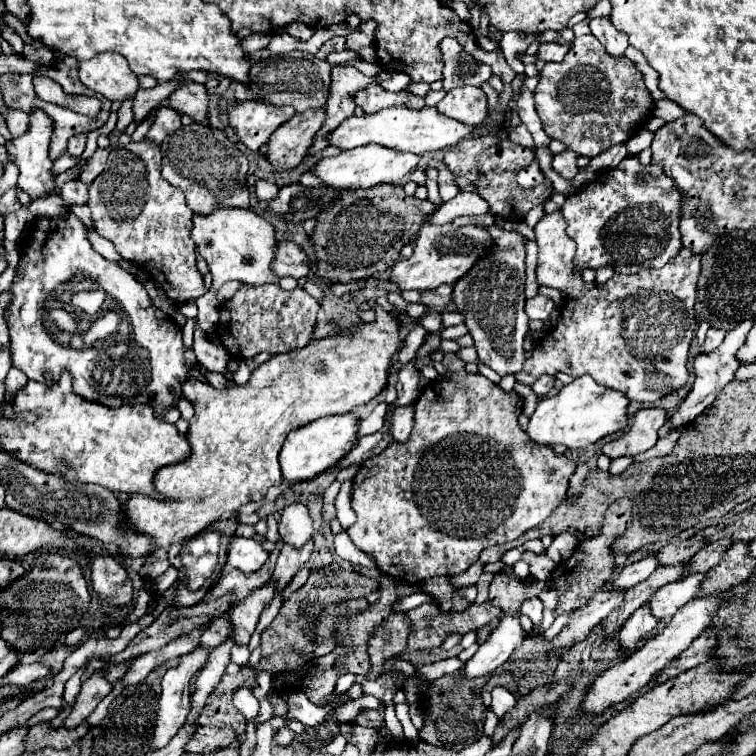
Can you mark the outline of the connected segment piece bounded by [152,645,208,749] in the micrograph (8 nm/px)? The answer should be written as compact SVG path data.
M200 645L200 649L194 649L194 653L180 657L180 663L166 671L162 679L162 695L154 727L152 749L168 745L168 741L184 725L186 715L190 711L190 683L194 675L200 673L206 661L208 661L208 649Z

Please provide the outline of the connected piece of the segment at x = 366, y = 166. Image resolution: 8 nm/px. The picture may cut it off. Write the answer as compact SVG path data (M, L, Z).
M364 145L342 151L336 157L322 157L308 171L320 177L322 183L332 189L368 189L378 183L400 183L400 179L408 175L416 167L416 163L418 155L414 153L398 153L382 145Z

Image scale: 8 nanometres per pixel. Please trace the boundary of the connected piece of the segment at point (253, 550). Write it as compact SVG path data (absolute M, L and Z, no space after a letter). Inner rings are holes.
M232 535L228 543L228 565L244 573L258 571L268 559L268 553L254 539Z

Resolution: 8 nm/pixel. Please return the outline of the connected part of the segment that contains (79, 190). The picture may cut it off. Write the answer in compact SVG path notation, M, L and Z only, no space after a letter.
M68 181L62 185L62 199L64 203L70 205L86 205L88 203L88 185L84 185L82 181Z

